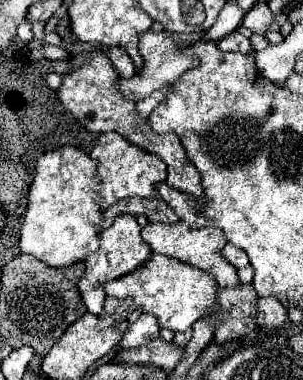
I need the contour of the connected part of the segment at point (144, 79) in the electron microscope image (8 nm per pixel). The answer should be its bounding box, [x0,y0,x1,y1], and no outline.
[117,31,199,101]

